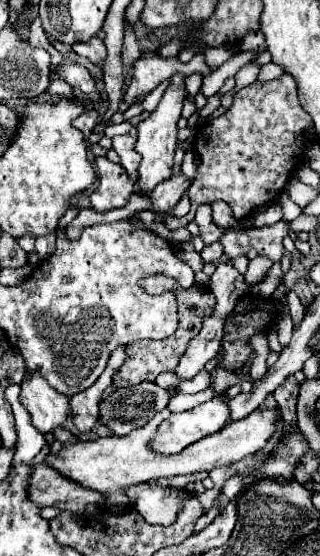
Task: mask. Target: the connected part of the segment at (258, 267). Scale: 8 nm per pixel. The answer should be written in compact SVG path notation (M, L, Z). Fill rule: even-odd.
M257 255L257 257L249 263L249 269L247 269L247 273L245 273L245 283L247 283L249 287L257 285L257 283L265 277L265 273L267 273L269 267L271 267L271 261L269 261L267 257Z

